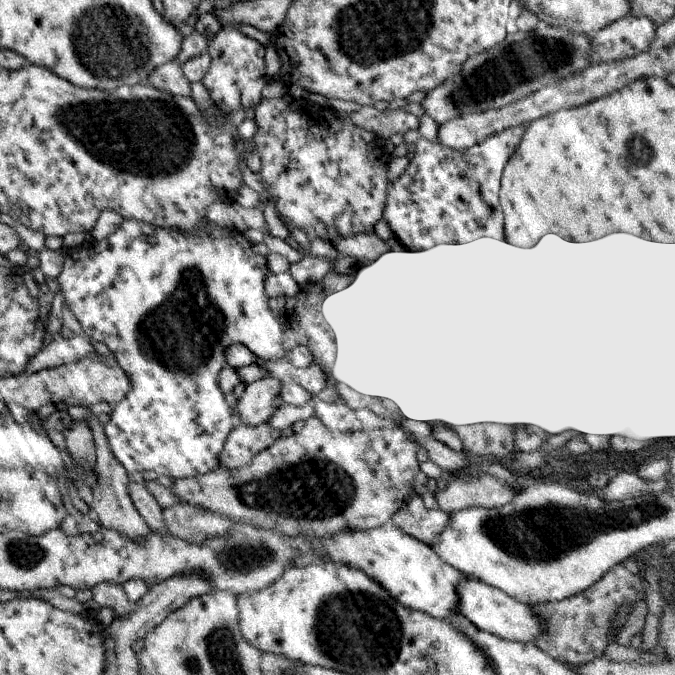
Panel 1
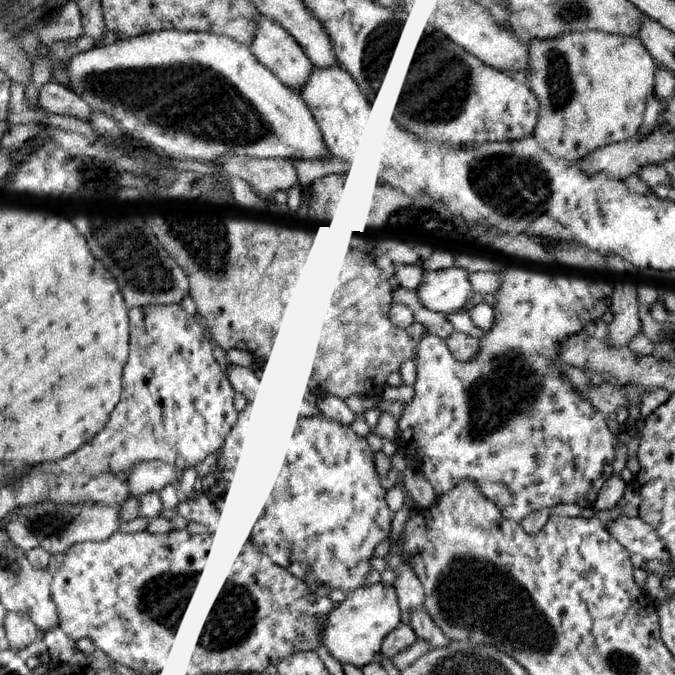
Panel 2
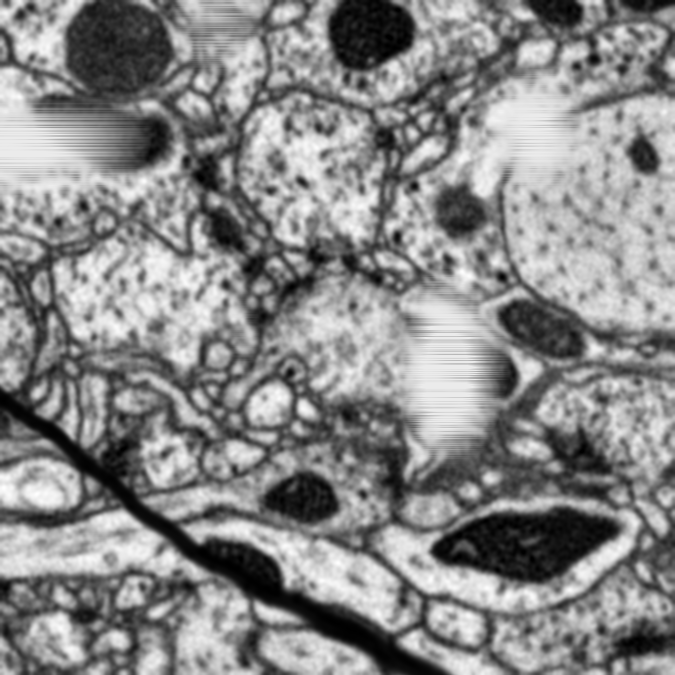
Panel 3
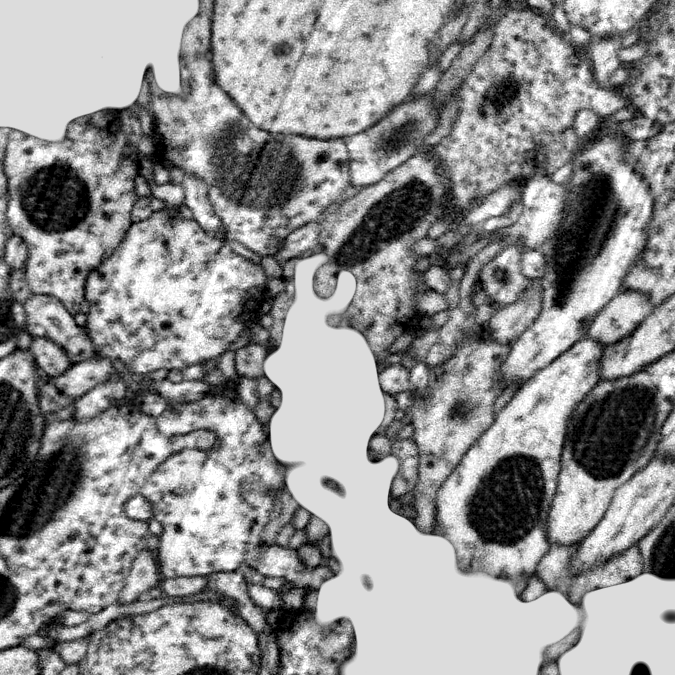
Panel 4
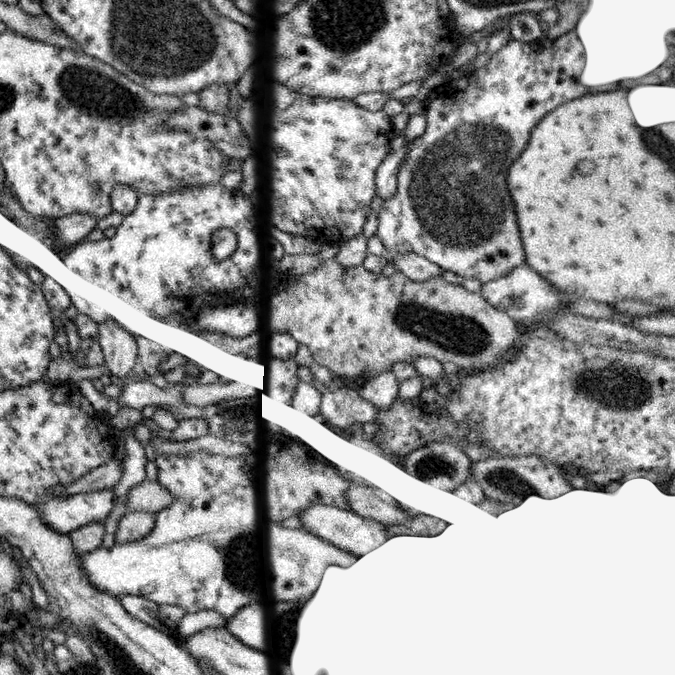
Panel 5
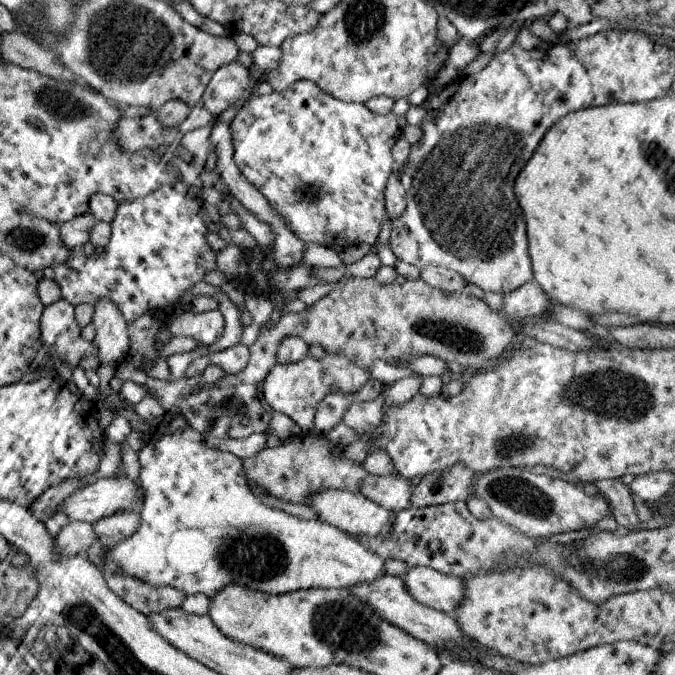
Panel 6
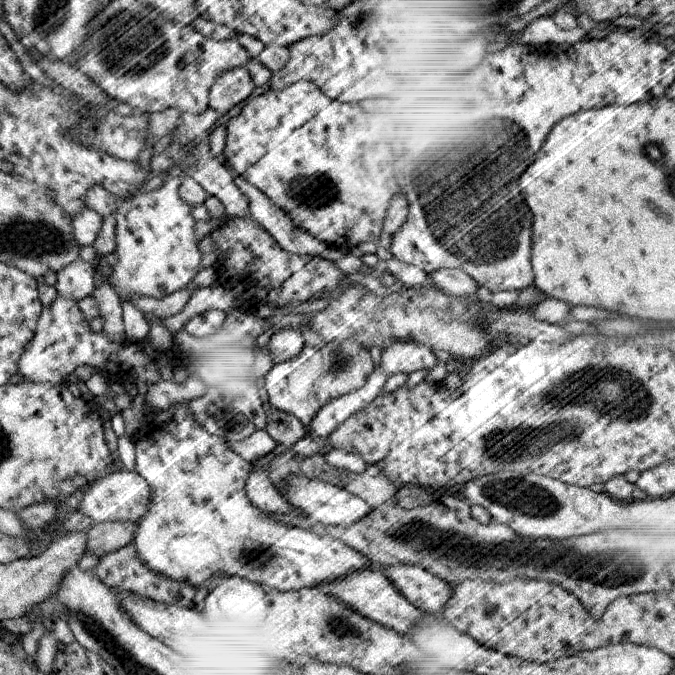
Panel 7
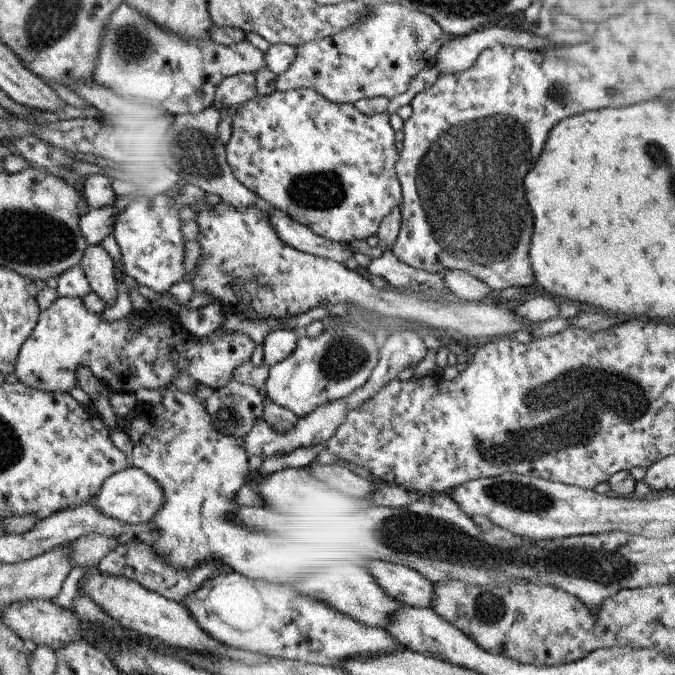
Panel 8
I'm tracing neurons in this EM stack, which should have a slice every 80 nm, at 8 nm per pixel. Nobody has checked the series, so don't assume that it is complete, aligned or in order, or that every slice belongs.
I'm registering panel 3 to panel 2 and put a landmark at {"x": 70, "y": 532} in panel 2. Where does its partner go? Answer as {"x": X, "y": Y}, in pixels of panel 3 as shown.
{"x": 508, "y": 62}

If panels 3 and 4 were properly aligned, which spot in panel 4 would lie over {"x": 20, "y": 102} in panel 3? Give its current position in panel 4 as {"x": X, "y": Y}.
{"x": 0, "y": 543}

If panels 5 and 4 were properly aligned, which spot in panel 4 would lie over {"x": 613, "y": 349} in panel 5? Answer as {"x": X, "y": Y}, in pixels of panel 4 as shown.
{"x": 460, "y": 88}

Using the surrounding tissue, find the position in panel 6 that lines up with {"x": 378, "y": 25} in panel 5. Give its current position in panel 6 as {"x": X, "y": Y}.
{"x": 388, "y": 30}

